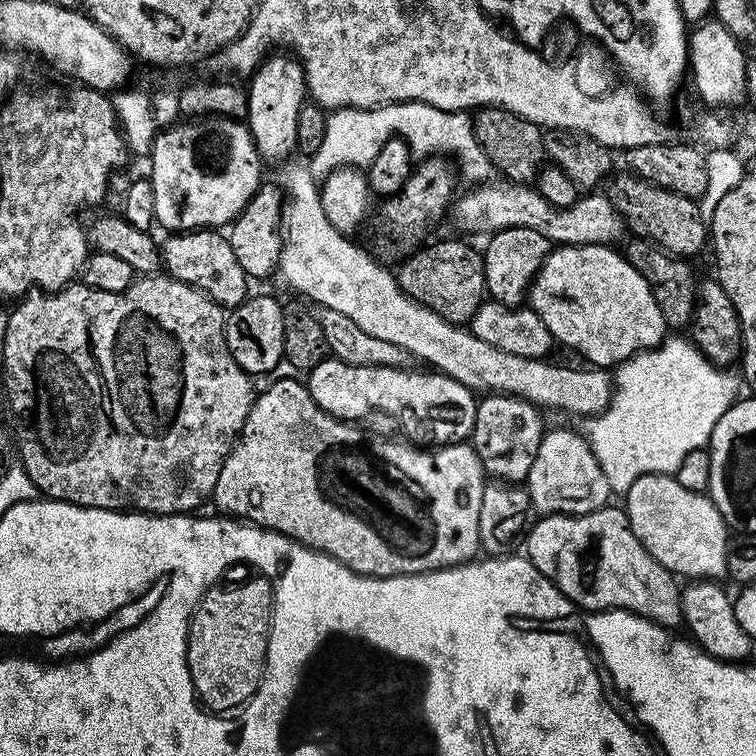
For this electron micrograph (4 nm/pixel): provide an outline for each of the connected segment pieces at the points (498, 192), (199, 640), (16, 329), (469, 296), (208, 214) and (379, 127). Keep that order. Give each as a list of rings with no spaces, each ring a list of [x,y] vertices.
[[[509,182],[492,183],[481,183],[479,186],[473,187],[476,188],[473,192],[468,192],[461,200],[459,197],[455,201],[456,220],[470,232],[485,231],[484,233],[491,234],[500,231],[501,228],[529,228],[530,230],[538,230],[538,234],[542,234],[556,246],[566,244],[606,244],[612,246],[617,243],[615,240],[622,239],[624,232],[626,233],[626,221],[621,216],[620,211],[612,205],[607,195],[590,196],[594,194],[584,194],[570,206],[556,208],[550,202],[546,202],[546,198],[542,198],[542,194],[536,191],[535,187]]]
[[[252,574],[249,580],[240,580],[237,584],[224,584],[217,582],[204,593],[196,605],[196,610],[192,614],[192,621],[188,623],[188,669],[192,685],[196,691],[196,699],[207,711],[213,714],[231,713],[231,708],[235,710],[243,709],[244,705],[251,700],[253,694],[260,689],[260,681],[264,678],[264,663],[268,660],[268,632],[272,629],[272,605],[274,603],[274,584],[267,576]]]
[[[144,274],[139,278],[133,279],[132,284],[121,292],[107,292],[86,286],[82,282],[73,282],[64,285],[56,292],[46,292],[43,290],[32,290],[19,301],[20,304],[14,307],[8,314],[8,325],[6,326],[6,342],[2,346],[4,352],[4,392],[8,395],[8,404],[12,407],[14,415],[20,419],[20,429],[15,429],[14,444],[18,449],[18,460],[26,470],[26,474],[32,479],[32,485],[35,486],[37,493],[43,494],[50,500],[65,500],[68,504],[77,504],[83,508],[110,508],[113,510],[131,510],[133,512],[142,512],[149,516],[174,516],[177,514],[192,514],[197,511],[196,508],[203,500],[207,501],[211,497],[214,486],[218,482],[218,474],[222,474],[222,466],[226,458],[232,453],[232,448],[236,440],[240,437],[242,426],[252,409],[254,391],[252,392],[253,377],[234,362],[234,358],[228,349],[228,343],[224,337],[224,321],[226,319],[225,309],[222,309],[210,299],[205,292],[199,292],[197,288],[191,288],[189,284],[184,284],[180,280],[173,280],[167,274]]]
[[[440,240],[437,244],[432,243],[425,243],[400,261],[394,272],[398,286],[407,296],[425,304],[451,324],[467,325],[486,300],[481,249],[471,248],[464,240]]]
[[[205,115],[203,118],[188,118],[183,122],[176,122],[171,126],[165,127],[156,134],[155,139],[152,141],[150,149],[152,173],[150,173],[150,179],[154,186],[154,214],[156,215],[156,224],[159,227],[169,228],[167,231],[172,234],[177,232],[194,232],[197,230],[223,229],[236,219],[237,214],[248,205],[248,199],[262,186],[262,180],[260,180],[261,158],[256,153],[252,135],[248,133],[247,123],[241,122],[239,119],[232,119],[224,115]]]
[[[407,100],[404,104],[382,104],[375,108],[337,108],[329,111],[326,117],[328,120],[326,122],[326,132],[322,138],[322,146],[318,146],[318,150],[311,153],[310,156],[312,175],[317,178],[326,177],[341,166],[355,166],[360,170],[367,169],[368,164],[374,162],[374,158],[378,158],[385,142],[393,138],[405,140],[408,149],[416,158],[449,158],[448,156],[456,156],[457,165],[455,164],[455,167],[463,179],[465,176],[468,180],[476,180],[472,182],[484,182],[491,177],[488,175],[493,175],[492,164],[473,132],[473,117],[467,111],[447,112],[446,110],[438,110],[429,104],[419,104],[413,100]]]

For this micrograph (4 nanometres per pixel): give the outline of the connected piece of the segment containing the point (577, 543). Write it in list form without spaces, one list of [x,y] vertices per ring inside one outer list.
[[[623,507],[599,508],[581,516],[544,514],[539,519],[540,521],[537,524],[535,521],[526,532],[528,561],[546,578],[550,578],[550,582],[554,582],[554,586],[558,586],[558,590],[562,590],[562,594],[570,598],[570,602],[574,602],[586,612],[606,612],[609,608],[622,608],[626,612],[633,612],[642,618],[653,620],[669,630],[681,627],[680,594],[682,590],[678,584],[676,586],[677,577],[667,572],[648,553],[646,546],[642,546],[642,542],[630,526],[627,511]]]

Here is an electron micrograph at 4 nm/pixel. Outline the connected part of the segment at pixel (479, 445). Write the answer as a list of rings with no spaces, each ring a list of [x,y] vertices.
[[[484,394],[479,397],[470,443],[489,477],[514,485],[527,481],[530,466],[534,466],[534,458],[538,458],[538,446],[546,431],[540,416],[543,416],[541,409],[521,396]]]

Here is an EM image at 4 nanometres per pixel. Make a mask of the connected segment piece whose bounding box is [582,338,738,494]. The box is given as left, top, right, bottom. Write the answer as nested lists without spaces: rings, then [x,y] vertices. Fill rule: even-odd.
[[[672,338],[665,339],[663,344],[657,348],[649,348],[647,352],[638,352],[623,364],[619,365],[614,372],[614,391],[612,393],[612,400],[608,403],[607,408],[600,413],[599,416],[587,417],[585,428],[582,428],[583,435],[588,441],[590,450],[594,454],[594,458],[598,458],[598,466],[602,466],[602,474],[606,474],[606,482],[610,482],[613,493],[627,494],[630,486],[634,486],[634,482],[638,478],[642,478],[646,474],[662,474],[663,476],[670,476],[675,474],[678,466],[682,466],[682,458],[686,458],[686,454],[690,454],[690,450],[698,450],[705,447],[708,439],[712,436],[714,426],[718,422],[718,418],[722,418],[722,414],[726,414],[726,410],[731,404],[735,404],[738,399],[736,393],[736,380],[738,384],[738,376],[732,370],[725,370],[723,367],[711,364],[705,356],[700,353],[700,349],[696,347],[691,339],[672,340]]]

